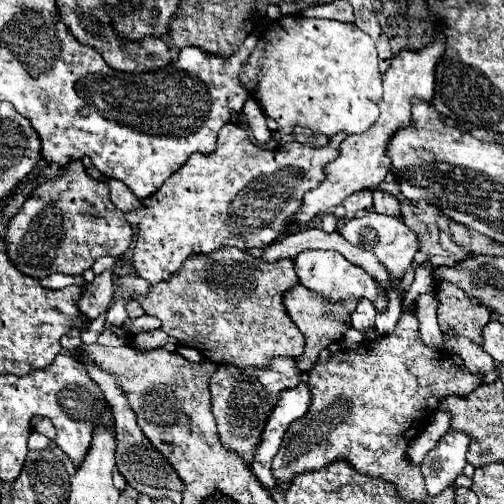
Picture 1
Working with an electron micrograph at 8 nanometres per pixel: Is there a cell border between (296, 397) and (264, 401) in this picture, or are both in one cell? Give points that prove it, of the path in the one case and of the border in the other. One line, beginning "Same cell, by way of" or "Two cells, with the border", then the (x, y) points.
Two cells, with the border (250, 467), (254, 462), (254, 455), (256, 455), (257, 446), (260, 444), (265, 424), (279, 401), (279, 394), (305, 382)

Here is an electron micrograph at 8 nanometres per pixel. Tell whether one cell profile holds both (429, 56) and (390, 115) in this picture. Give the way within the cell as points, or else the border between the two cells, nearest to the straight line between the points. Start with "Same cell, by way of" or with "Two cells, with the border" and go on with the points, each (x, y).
Same cell, by way of (406, 86)

